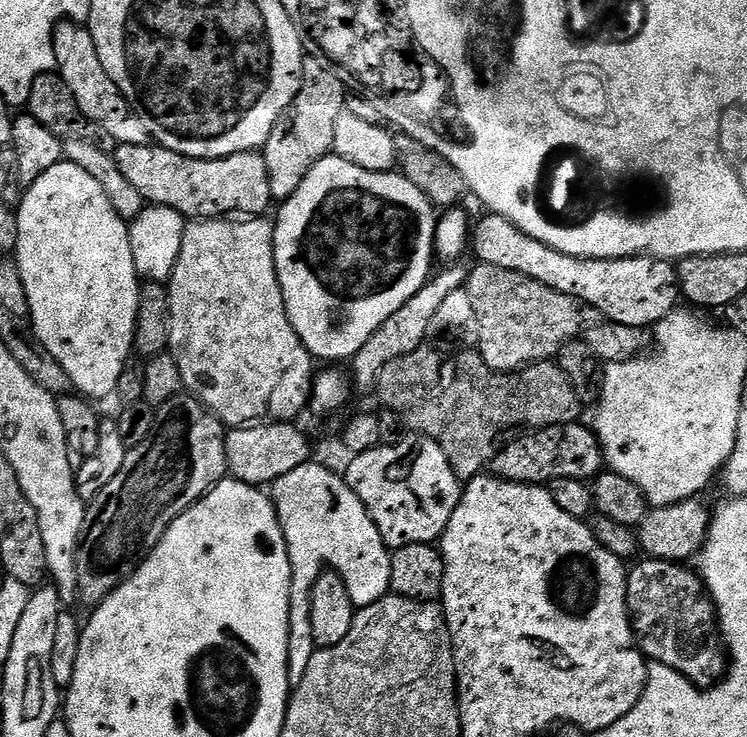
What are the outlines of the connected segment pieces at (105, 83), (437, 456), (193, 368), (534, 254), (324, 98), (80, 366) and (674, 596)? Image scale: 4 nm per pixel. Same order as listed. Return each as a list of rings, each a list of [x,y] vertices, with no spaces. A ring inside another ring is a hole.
[[[61,22],[57,24],[56,31],[52,34],[52,49],[56,59],[55,71],[62,78],[62,82],[66,82],[66,86],[70,86],[70,94],[74,94],[74,102],[78,102],[78,110],[82,110],[86,119],[97,124],[106,134],[110,134],[110,138],[114,138],[117,144],[149,143],[150,137],[142,118],[138,118],[138,114],[132,109],[130,102],[126,102],[122,90],[118,90],[118,86],[114,86],[114,78],[110,78],[110,74],[106,74],[106,70],[102,66],[102,58],[98,58],[98,50],[94,46],[94,38],[83,23]]]
[[[405,435],[397,445],[381,444],[374,450],[366,450],[366,454],[358,454],[349,459],[348,469],[342,472],[344,481],[358,494],[362,506],[370,514],[374,526],[378,526],[378,534],[382,534],[389,549],[395,550],[411,544],[437,543],[436,539],[444,536],[446,526],[450,522],[450,514],[460,501],[462,482],[454,474],[446,454],[442,454],[442,446],[429,436]]]
[[[221,218],[219,220],[198,220],[189,223],[184,230],[182,250],[178,254],[178,262],[172,271],[172,279],[167,281],[168,301],[170,302],[170,338],[168,346],[170,354],[178,362],[178,370],[182,370],[184,388],[200,400],[225,426],[247,426],[257,422],[292,422],[303,408],[307,409],[312,395],[314,379],[314,358],[306,350],[306,346],[298,338],[290,318],[286,314],[286,306],[282,298],[282,290],[276,273],[274,258],[273,221],[268,218]]]
[[[484,214],[480,221],[475,221],[470,232],[470,252],[476,255],[479,263],[490,266],[502,266],[502,270],[514,270],[518,274],[526,274],[526,278],[534,278],[534,282],[542,282],[542,286],[550,286],[550,290],[558,290],[558,294],[566,294],[570,298],[592,309],[593,313],[600,312],[605,321],[622,326],[634,326],[645,330],[651,329],[659,320],[677,311],[681,303],[680,274],[677,265],[670,260],[659,260],[657,256],[627,256],[613,260],[595,260],[562,254],[562,250],[554,250],[546,246],[546,242],[538,242],[538,238],[530,238],[514,222],[502,218],[499,214]]]
[[[311,58],[304,62],[304,83],[300,85],[294,102],[278,118],[270,138],[263,146],[266,171],[270,174],[270,194],[273,201],[289,200],[302,186],[302,178],[322,162],[324,156],[332,152],[334,146],[334,125],[338,114],[346,110],[346,89],[343,80],[334,78],[322,62]]]
[[[62,162],[58,166],[50,166],[50,170],[46,170],[46,174],[42,174],[42,178],[38,178],[38,182],[30,185],[21,195],[15,214],[18,218],[18,246],[14,259],[20,268],[22,282],[26,286],[26,298],[30,302],[31,331],[36,333],[42,346],[46,346],[46,350],[50,350],[50,354],[54,354],[54,358],[58,358],[58,366],[62,366],[62,370],[66,370],[66,374],[70,374],[73,389],[79,395],[85,398],[111,397],[118,386],[118,378],[122,378],[122,370],[130,362],[131,356],[128,355],[133,355],[134,352],[138,298],[142,283],[140,277],[136,275],[134,254],[130,250],[128,224],[117,214],[114,206],[110,206],[110,198],[106,198],[106,190],[102,190],[102,186],[98,186],[98,182],[94,182],[94,178],[90,178],[90,174],[86,174],[86,170],[82,170],[82,166],[74,166],[67,162]]]
[[[640,558],[627,569],[626,575],[628,619],[632,621],[636,647],[651,663],[678,670],[697,688],[719,684],[728,670],[730,657],[722,643],[716,604],[699,572],[675,560]]]

